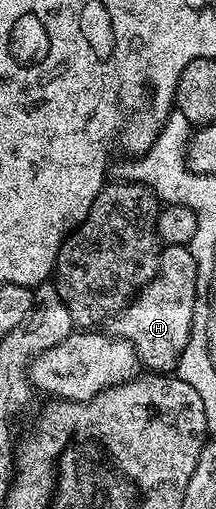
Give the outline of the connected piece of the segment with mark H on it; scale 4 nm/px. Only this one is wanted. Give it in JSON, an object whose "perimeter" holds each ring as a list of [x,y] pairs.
{"perimeter":[[[166,246],[155,278],[136,293],[120,313],[106,322],[106,332],[135,346],[135,354],[148,370],[174,374],[179,368],[181,351],[185,351],[185,343],[189,343],[198,274],[197,263],[188,246]]]}

